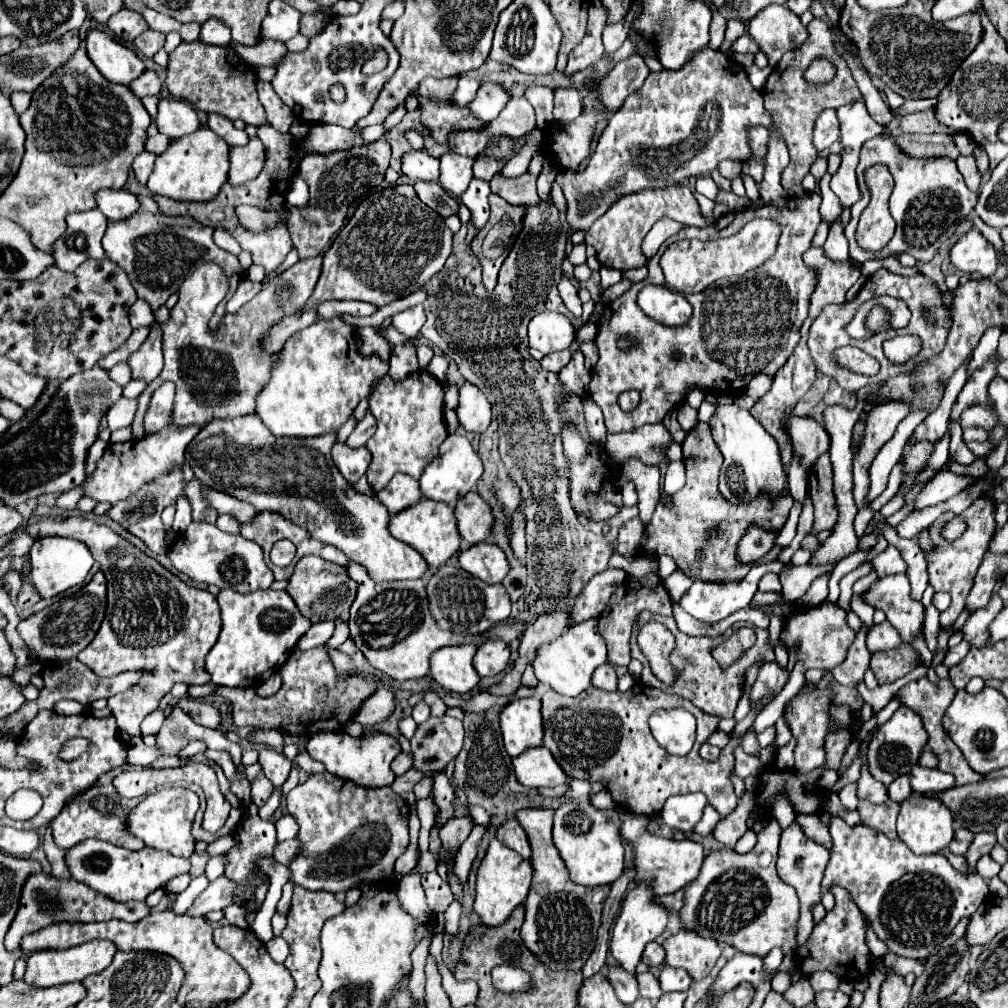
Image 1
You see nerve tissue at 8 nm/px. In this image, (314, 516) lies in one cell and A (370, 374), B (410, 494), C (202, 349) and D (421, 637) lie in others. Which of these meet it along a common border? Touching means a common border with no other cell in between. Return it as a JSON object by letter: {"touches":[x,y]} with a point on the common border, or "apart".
{"A":{"touches":[288,436]},"B":{"touches":[382,504]},"C":{"touches":[228,417]},"D":{"touches":[380,581]}}

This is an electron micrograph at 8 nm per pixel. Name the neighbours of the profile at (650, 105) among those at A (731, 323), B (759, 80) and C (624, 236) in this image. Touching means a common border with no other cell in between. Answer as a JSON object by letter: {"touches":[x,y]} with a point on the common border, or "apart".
{"A":{"touches":[779,208]},"B":{"touches":[751,82]},"C":{"touches":[630,194]}}

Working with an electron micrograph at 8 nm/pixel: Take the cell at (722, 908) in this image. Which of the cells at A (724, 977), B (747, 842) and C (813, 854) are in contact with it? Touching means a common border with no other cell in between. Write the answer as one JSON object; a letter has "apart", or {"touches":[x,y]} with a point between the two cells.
{"A":{"touches":[750,954]},"B":{"touches":[749,850]},"C":{"touches":[788,884]}}

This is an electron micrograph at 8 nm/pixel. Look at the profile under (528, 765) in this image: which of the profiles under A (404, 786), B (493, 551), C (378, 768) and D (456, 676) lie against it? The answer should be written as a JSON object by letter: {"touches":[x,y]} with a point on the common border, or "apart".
{"A":"apart","B":"apart","C":"apart","D":"apart"}

